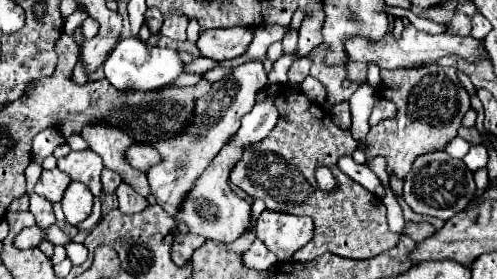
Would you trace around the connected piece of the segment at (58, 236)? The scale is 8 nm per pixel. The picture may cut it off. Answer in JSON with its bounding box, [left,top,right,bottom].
[47,225,73,245]

